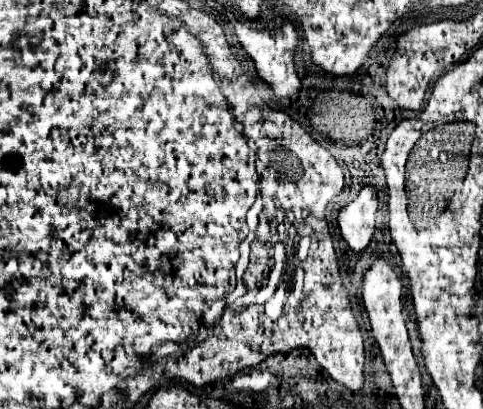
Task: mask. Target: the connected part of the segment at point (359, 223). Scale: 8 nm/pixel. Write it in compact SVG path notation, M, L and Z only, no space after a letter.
M365 186L359 196L341 210L339 230L353 252L365 252L377 230L377 190Z

